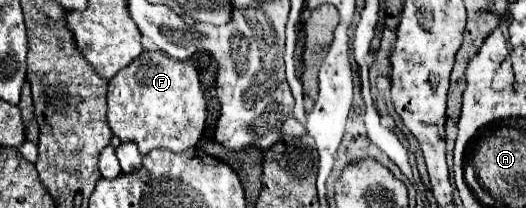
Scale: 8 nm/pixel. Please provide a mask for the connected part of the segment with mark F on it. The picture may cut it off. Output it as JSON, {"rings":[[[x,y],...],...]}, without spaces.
{"rings":[[[142,51],[108,83],[108,125],[122,141],[134,141],[140,155],[164,147],[174,153],[196,147],[204,135],[206,99],[192,63],[170,59],[166,53]]]}

